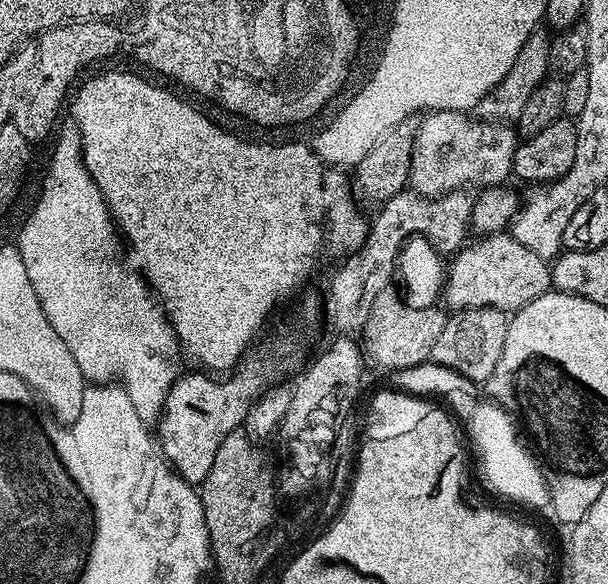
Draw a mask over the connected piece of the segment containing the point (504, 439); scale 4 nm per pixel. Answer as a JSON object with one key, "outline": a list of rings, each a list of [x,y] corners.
{"outline":[[[483,400],[467,415],[469,432],[479,448],[483,474],[488,484],[499,494],[533,508],[550,505],[548,486],[530,449],[522,442],[515,421],[498,404]]]}

